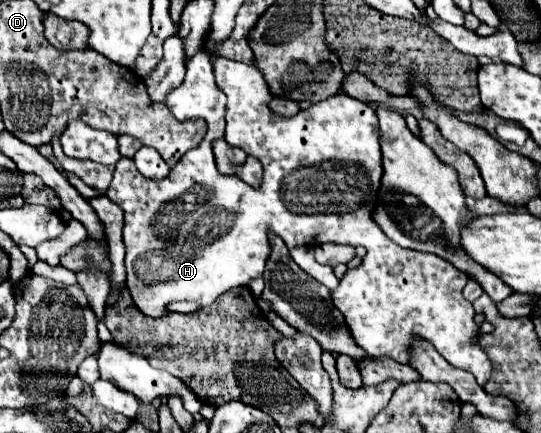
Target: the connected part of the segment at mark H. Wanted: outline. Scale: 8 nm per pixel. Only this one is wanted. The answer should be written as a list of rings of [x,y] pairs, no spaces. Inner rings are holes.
[[[216,57],[214,77],[216,85],[228,97],[226,139],[232,147],[244,149],[246,155],[258,157],[264,167],[260,189],[252,189],[250,185],[238,181],[240,187],[234,187],[234,191],[224,191],[224,197],[220,197],[218,191],[202,191],[202,187],[194,187],[194,181],[190,181],[190,177],[186,175],[188,155],[184,155],[170,169],[170,175],[166,179],[146,179],[144,175],[140,175],[134,163],[116,163],[120,159],[116,135],[92,129],[84,121],[68,121],[60,137],[60,145],[68,157],[90,159],[102,165],[116,165],[108,189],[108,199],[124,209],[124,245],[128,271],[126,287],[136,309],[140,309],[146,317],[164,317],[164,313],[194,313],[196,309],[204,309],[214,303],[226,291],[248,285],[252,279],[262,277],[268,259],[266,231],[274,231],[278,237],[282,237],[288,249],[324,243],[349,244],[354,247],[360,245],[368,251],[362,259],[362,265],[350,269],[340,285],[332,291],[332,303],[344,315],[354,343],[362,347],[370,357],[390,355],[398,363],[410,363],[410,347],[414,339],[426,339],[450,365],[470,371],[476,377],[477,383],[483,386],[492,375],[492,363],[480,347],[480,329],[474,323],[474,307],[462,297],[468,275],[432,253],[402,249],[400,245],[384,237],[384,231],[370,215],[382,177],[376,109],[362,101],[352,101],[352,97],[344,93],[336,93],[316,105],[310,105],[304,111],[298,111],[296,117],[286,119],[274,115],[268,109],[266,81],[262,73],[256,73],[256,69],[252,69],[252,65]],[[350,165],[360,165],[360,169],[364,169],[364,175],[354,173],[354,167]],[[312,201],[360,207],[350,211],[342,209],[342,213],[312,213]]]

